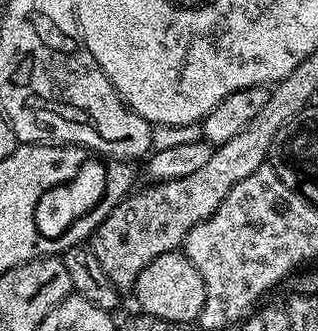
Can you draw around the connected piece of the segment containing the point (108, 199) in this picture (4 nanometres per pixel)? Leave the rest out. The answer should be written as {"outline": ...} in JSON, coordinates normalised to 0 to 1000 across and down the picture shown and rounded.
{"outline":[[[274,471],[274,514],[236,520],[192,556],[160,556],[142,574],[123,574],[123,622],[116,622],[116,707],[211,707],[211,677],[236,689],[248,671],[286,665],[299,653],[299,671],[314,680],[343,653],[343,640],[371,610],[387,607],[403,583],[412,547],[425,526],[412,514],[384,514],[384,498],[340,495],[314,483],[299,508],[280,514],[280,471]]]}

